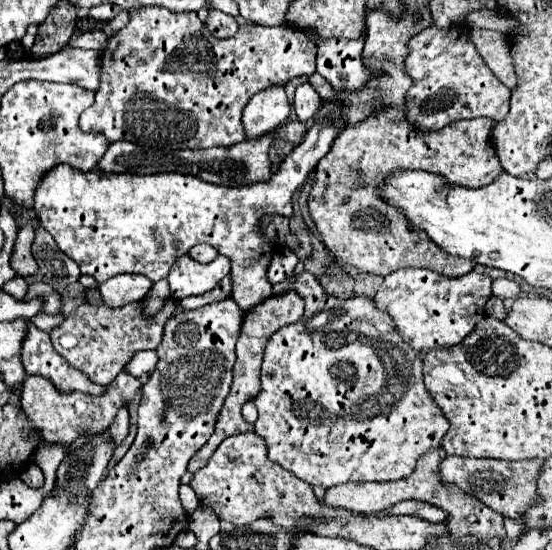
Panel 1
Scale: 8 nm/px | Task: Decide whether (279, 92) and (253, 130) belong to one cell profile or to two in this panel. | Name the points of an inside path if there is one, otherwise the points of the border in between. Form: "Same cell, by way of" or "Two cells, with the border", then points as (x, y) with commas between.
Same cell, by way of (267, 112), (263, 124)

